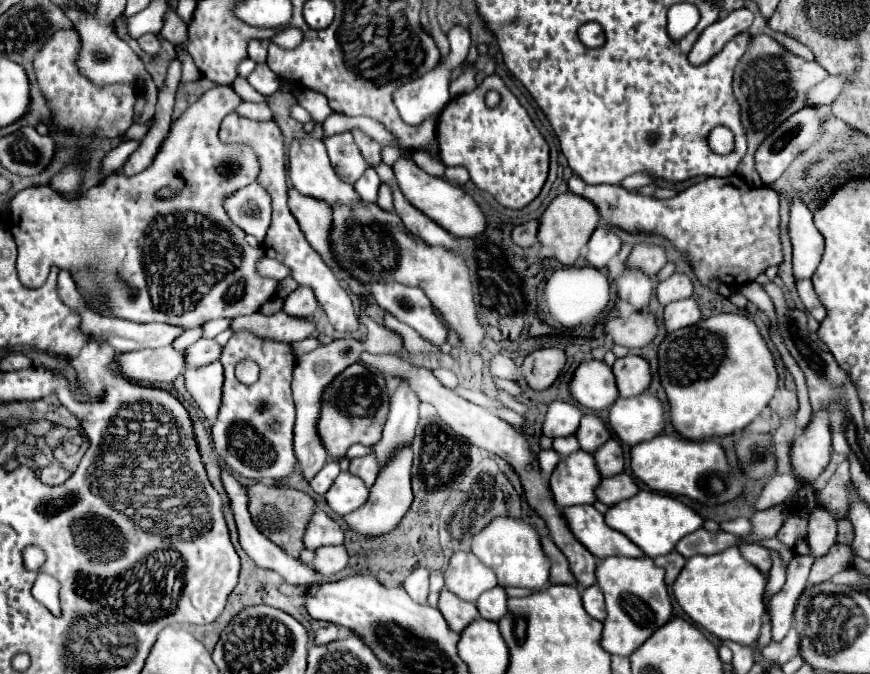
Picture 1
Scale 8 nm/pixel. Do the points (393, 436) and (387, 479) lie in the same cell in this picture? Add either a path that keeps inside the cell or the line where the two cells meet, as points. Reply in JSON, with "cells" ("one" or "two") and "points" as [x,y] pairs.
{"cells":"two","points":[[380,468],[384,467],[388,463],[389,457],[392,457],[392,454],[394,454],[394,452],[398,448],[411,445]]}

